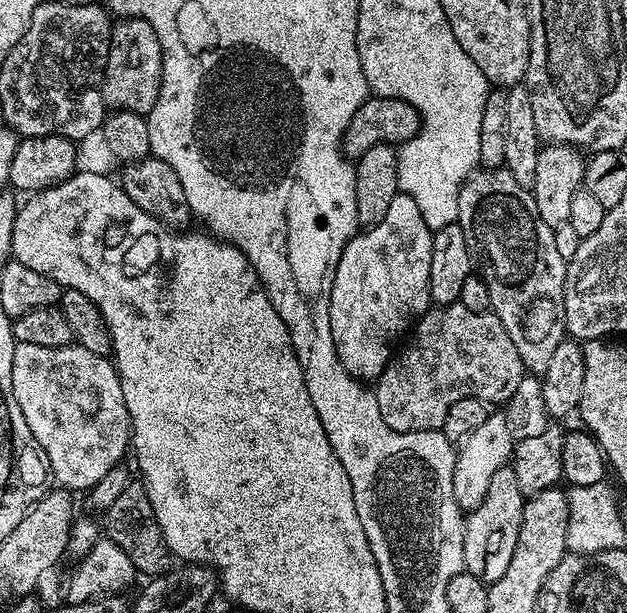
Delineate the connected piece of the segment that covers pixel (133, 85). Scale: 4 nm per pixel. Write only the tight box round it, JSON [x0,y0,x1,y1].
[102,17,162,116]

